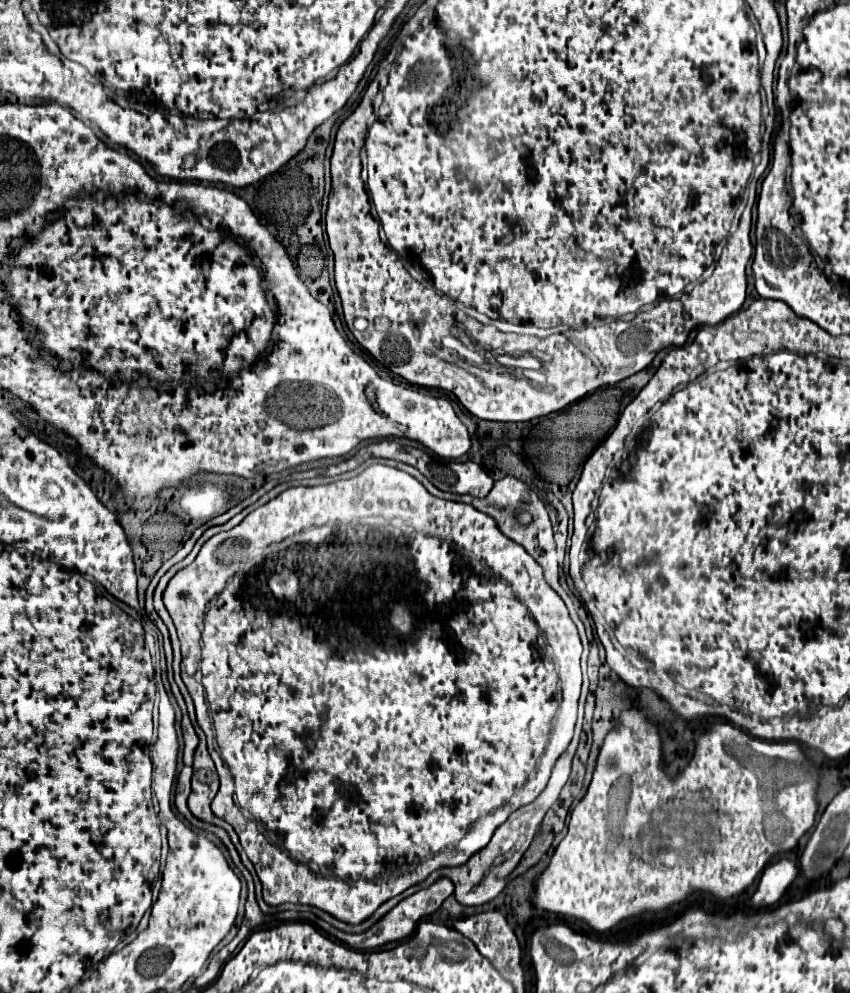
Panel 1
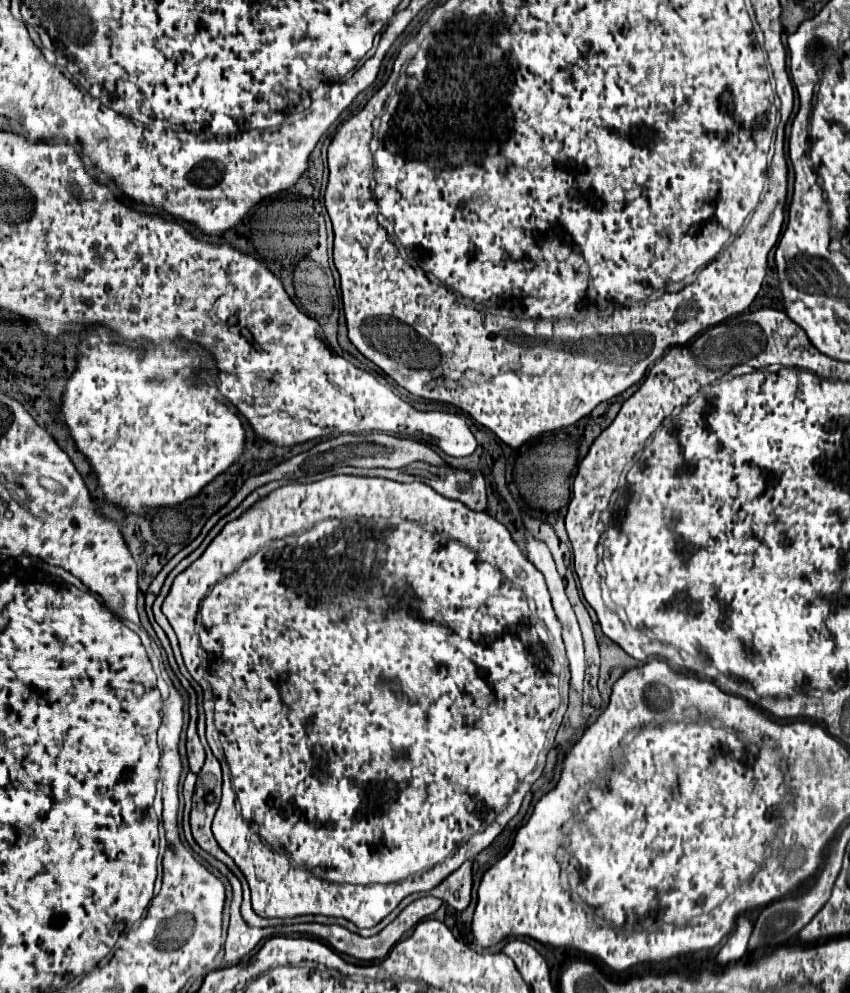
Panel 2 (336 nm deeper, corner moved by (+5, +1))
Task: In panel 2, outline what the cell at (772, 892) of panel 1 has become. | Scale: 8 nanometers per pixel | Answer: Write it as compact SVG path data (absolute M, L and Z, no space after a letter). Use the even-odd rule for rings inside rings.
M744 915L738 917L736 921L736 929L730 933L726 945L720 949L720 953L716 955L716 961L720 965L728 965L734 961L740 961L748 949L748 939L752 935L752 921Z

